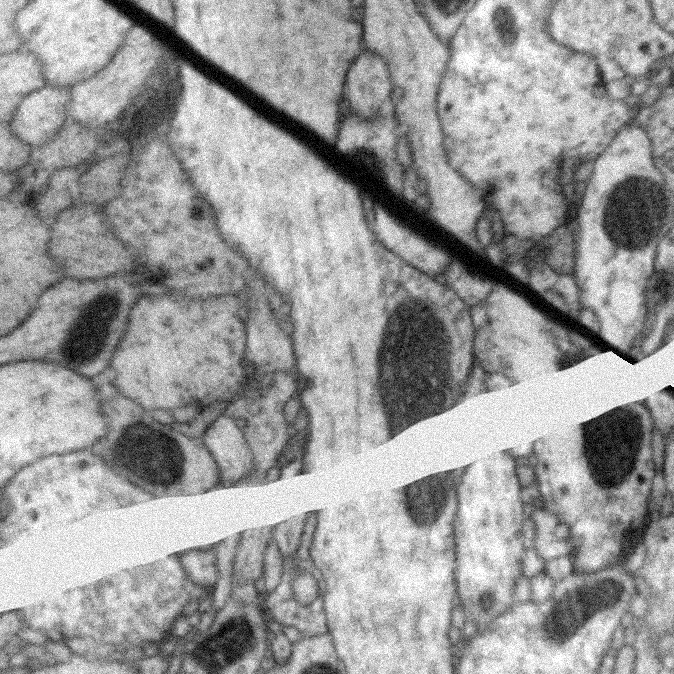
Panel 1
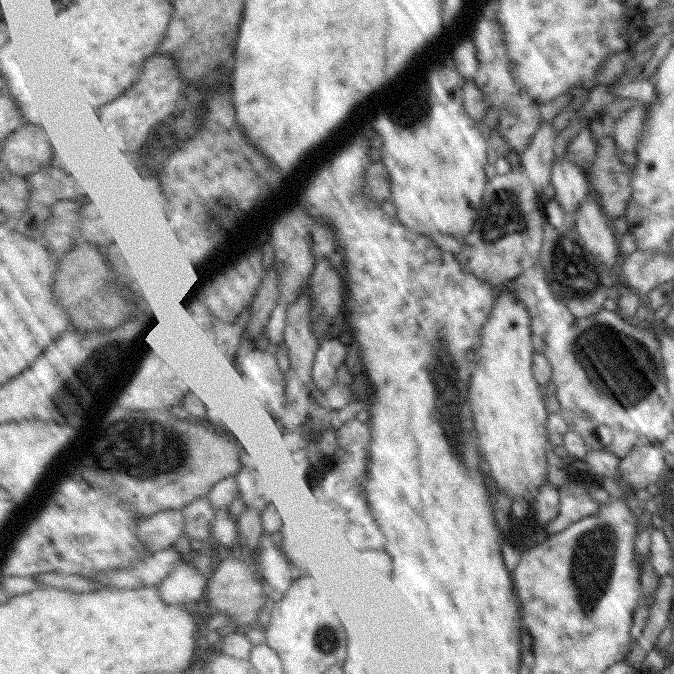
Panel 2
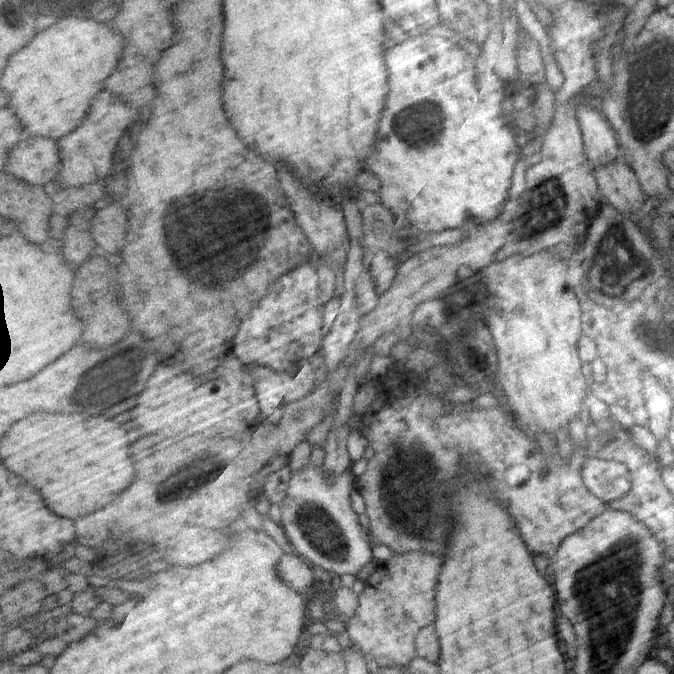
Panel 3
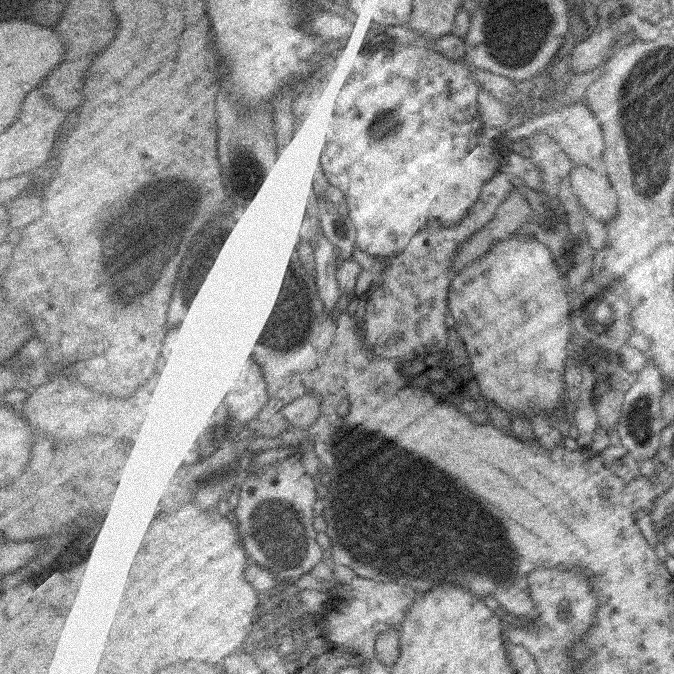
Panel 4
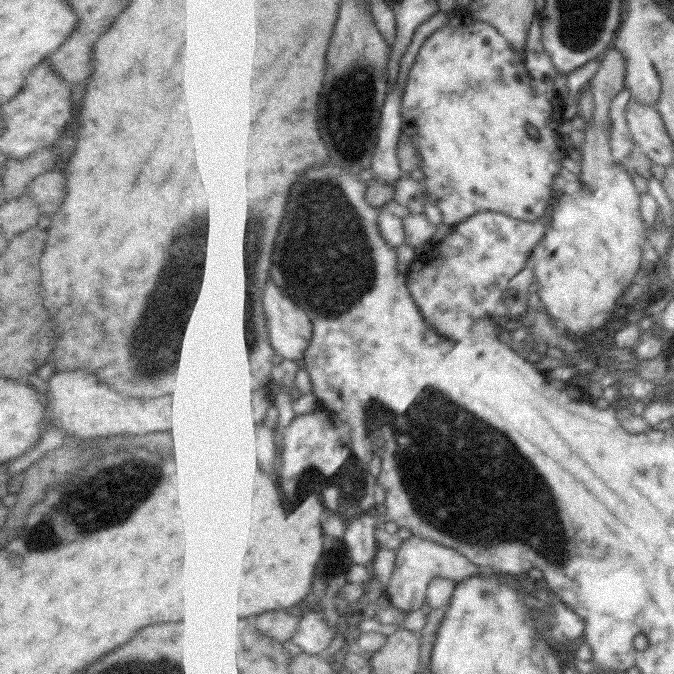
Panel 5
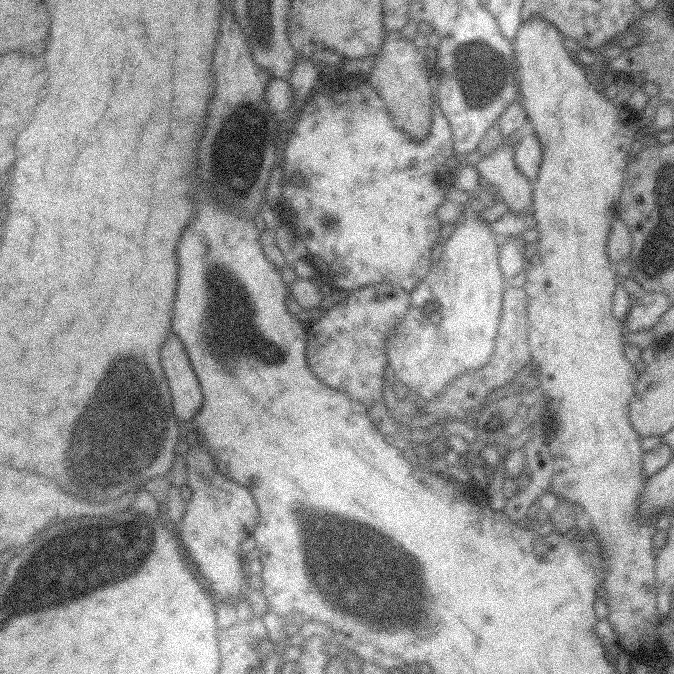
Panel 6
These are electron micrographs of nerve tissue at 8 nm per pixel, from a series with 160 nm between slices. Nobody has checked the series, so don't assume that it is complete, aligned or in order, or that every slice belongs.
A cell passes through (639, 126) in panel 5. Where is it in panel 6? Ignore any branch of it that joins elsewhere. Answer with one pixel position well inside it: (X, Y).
(516, 193)

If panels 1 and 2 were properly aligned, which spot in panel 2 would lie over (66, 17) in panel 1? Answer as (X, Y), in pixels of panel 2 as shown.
(115, 34)

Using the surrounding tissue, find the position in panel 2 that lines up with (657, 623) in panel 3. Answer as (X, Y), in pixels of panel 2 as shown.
(609, 642)

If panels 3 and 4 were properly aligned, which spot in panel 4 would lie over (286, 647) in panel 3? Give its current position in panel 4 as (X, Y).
(229, 650)

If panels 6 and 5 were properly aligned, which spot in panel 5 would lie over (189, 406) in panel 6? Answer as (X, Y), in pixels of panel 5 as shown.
(287, 325)

